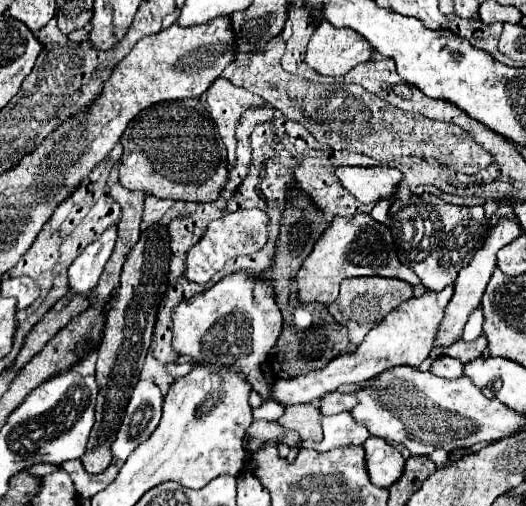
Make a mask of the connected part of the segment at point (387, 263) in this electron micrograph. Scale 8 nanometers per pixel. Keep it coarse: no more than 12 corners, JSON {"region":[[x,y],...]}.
{"region":[[357,213],[335,217],[305,259],[301,303],[331,305],[341,279],[421,279],[391,231]]}

